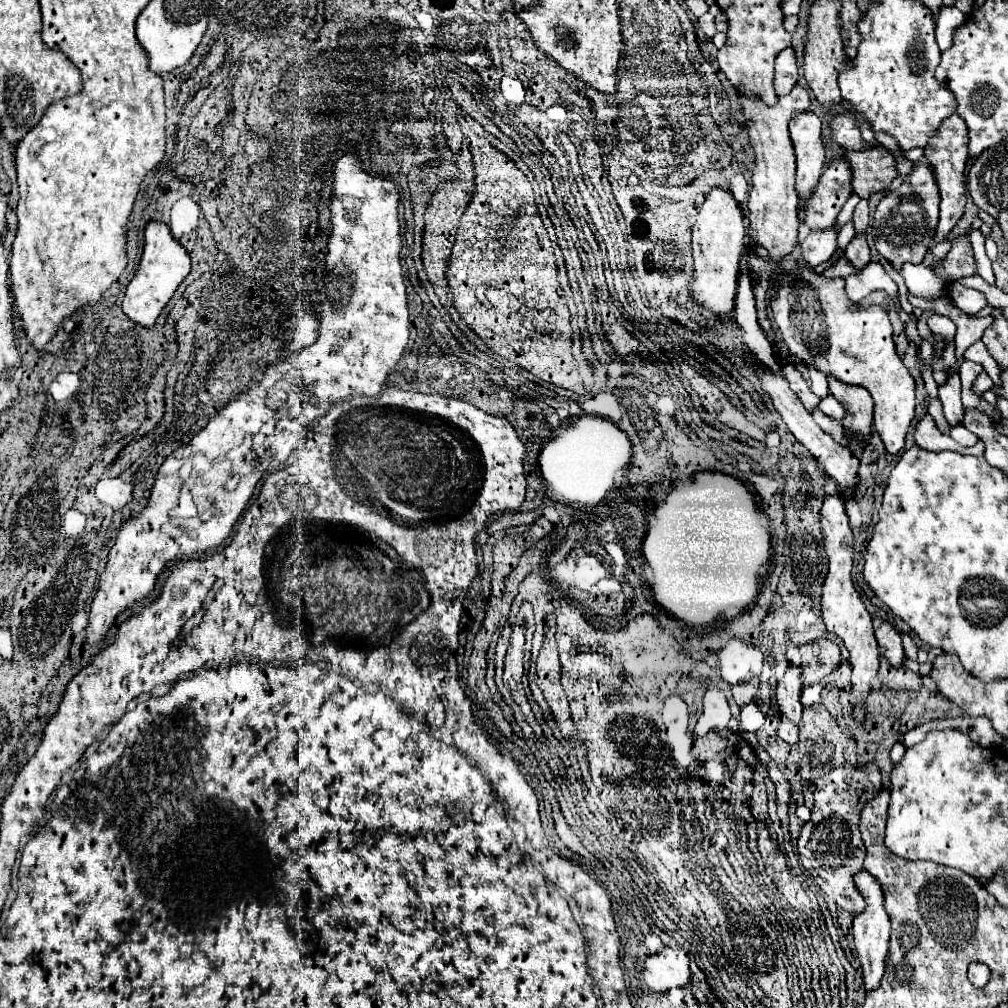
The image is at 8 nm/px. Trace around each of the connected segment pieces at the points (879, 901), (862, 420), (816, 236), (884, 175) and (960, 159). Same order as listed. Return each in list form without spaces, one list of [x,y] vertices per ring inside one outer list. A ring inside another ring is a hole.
[[[864,868],[860,872],[856,872],[854,874],[854,886],[862,894],[864,902],[866,902],[866,910],[862,914],[854,916],[852,930],[854,930],[858,958],[860,958],[860,964],[862,964],[862,970],[864,970],[866,990],[872,990],[874,986],[878,986],[878,982],[882,980],[882,974],[884,974],[884,958],[888,954],[888,942],[890,942],[890,918],[888,918],[886,908],[884,908],[882,884],[870,872],[866,872]]]
[[[828,378],[828,386],[832,396],[844,406],[846,414],[842,420],[832,420],[828,416],[818,418],[818,422],[822,422],[822,430],[826,430],[828,434],[842,434],[846,448],[850,448],[850,452],[860,458],[866,444],[870,442],[870,432],[874,424],[874,404],[870,392],[862,390],[860,386],[846,386],[836,378]]]
[[[828,226],[826,230],[814,230],[812,234],[808,234],[804,238],[804,242],[800,242],[802,258],[810,266],[818,266],[818,264],[826,262],[836,250],[838,232],[840,232],[838,226]]]
[[[874,146],[864,152],[850,152],[848,160],[854,166],[852,188],[860,198],[870,198],[874,192],[886,190],[898,176],[896,158],[884,146]]]
[[[958,114],[948,116],[930,138],[928,146],[924,148],[924,160],[932,168],[932,174],[936,178],[938,190],[940,190],[940,222],[936,230],[936,240],[946,238],[948,232],[958,224],[964,212],[966,204],[966,160],[968,160],[968,146],[966,146],[966,124]]]

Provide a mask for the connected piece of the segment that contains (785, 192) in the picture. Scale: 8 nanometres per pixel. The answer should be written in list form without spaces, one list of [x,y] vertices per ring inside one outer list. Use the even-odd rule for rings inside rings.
[[[794,86],[792,94],[782,96],[778,106],[766,106],[764,102],[750,102],[748,98],[740,98],[740,106],[744,110],[744,116],[750,120],[748,124],[748,134],[750,134],[750,144],[754,146],[756,152],[756,166],[752,174],[752,188],[748,196],[748,210],[750,210],[750,228],[752,228],[752,240],[762,244],[770,258],[772,264],[760,274],[760,282],[754,288],[756,294],[756,308],[758,308],[758,322],[764,328],[768,336],[772,336],[772,326],[766,316],[766,304],[768,304],[768,282],[772,274],[778,274],[776,262],[780,262],[786,254],[792,254],[798,246],[798,196],[794,188],[796,180],[796,156],[794,148],[790,142],[790,132],[788,132],[788,122],[792,118],[794,110],[808,110],[810,98],[808,92],[802,86]]]

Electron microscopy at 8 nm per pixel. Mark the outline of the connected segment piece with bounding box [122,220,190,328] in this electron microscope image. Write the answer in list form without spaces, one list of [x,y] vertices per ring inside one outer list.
[[[158,220],[148,222],[144,254],[142,254],[138,272],[134,274],[134,278],[130,280],[130,284],[126,288],[126,296],[124,296],[124,304],[122,304],[124,314],[130,320],[138,322],[140,326],[152,328],[156,318],[160,316],[162,308],[172,298],[178,284],[188,276],[188,272],[190,272],[190,256],[184,250],[184,246],[172,236],[170,228]]]

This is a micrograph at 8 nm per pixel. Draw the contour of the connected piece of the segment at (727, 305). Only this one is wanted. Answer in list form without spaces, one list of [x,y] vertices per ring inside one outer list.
[[[714,186],[706,196],[706,202],[698,210],[698,220],[692,226],[692,256],[694,256],[694,282],[690,286],[696,302],[720,316],[728,316],[734,308],[736,272],[740,270],[740,258],[744,250],[744,212],[734,200],[730,190]]]

